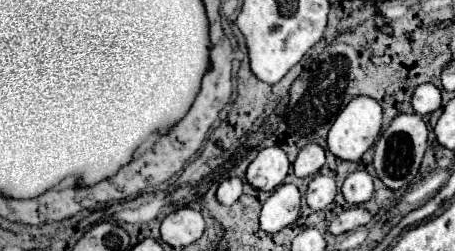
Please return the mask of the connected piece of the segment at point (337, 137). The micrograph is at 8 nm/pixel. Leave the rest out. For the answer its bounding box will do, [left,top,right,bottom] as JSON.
[327,97,381,161]

